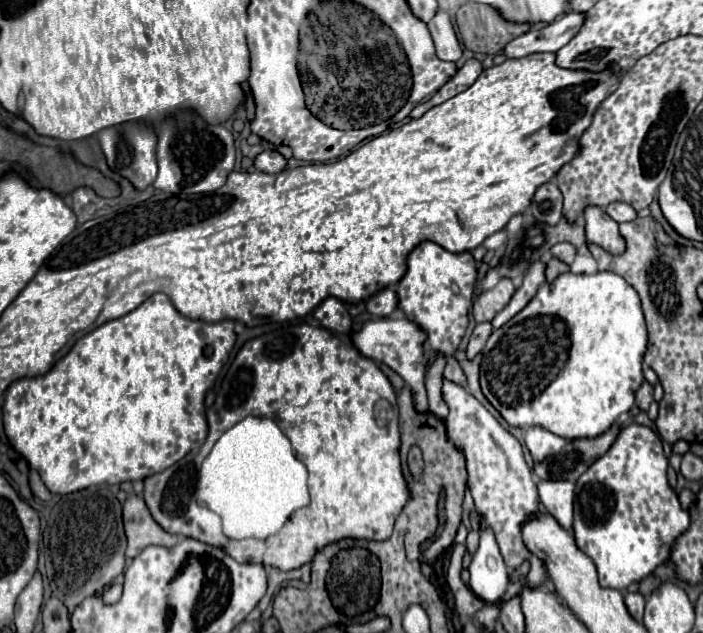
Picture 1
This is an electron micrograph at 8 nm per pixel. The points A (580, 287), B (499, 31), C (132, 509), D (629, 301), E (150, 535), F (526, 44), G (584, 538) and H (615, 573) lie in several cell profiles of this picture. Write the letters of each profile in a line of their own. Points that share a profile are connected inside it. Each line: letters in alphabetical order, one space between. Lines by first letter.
A D
B
C E
F
G H

